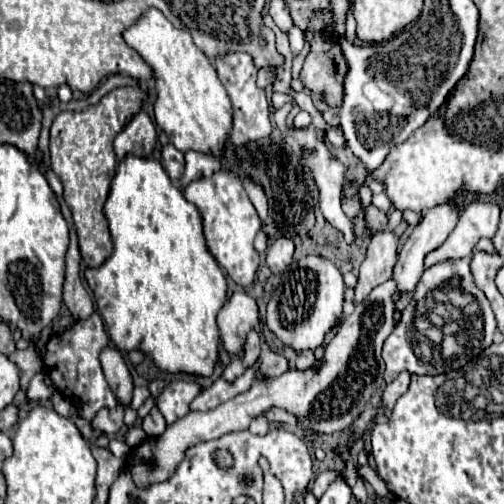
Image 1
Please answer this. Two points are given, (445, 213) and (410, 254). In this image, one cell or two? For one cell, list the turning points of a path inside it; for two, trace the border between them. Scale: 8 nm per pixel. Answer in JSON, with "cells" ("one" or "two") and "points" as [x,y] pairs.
{"cells":"one","points":[[425,236]]}

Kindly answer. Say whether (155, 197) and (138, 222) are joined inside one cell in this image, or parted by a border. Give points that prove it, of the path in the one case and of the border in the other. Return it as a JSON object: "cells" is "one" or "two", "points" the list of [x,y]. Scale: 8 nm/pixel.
{"cells":"one","points":[[135,215]]}

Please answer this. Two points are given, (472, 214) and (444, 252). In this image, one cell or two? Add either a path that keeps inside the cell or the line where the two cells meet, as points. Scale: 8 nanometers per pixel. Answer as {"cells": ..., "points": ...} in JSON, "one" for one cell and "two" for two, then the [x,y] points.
{"cells":"one","points":[[461,231]]}

